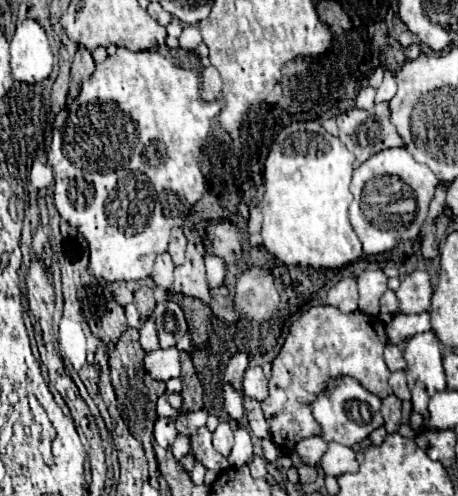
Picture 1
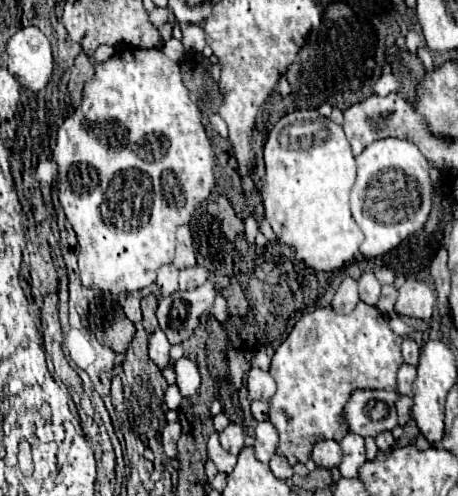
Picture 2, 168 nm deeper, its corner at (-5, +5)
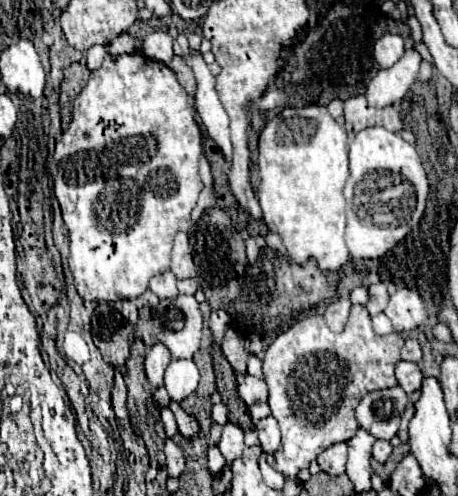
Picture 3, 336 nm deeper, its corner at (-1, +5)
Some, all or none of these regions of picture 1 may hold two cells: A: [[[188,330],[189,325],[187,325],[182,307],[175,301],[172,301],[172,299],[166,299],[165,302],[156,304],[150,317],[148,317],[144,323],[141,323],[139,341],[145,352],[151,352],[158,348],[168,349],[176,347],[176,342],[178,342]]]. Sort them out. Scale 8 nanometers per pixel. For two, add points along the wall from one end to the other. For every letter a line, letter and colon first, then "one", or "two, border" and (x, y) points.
A: two, border (151, 314), (156, 331), (160, 347)

